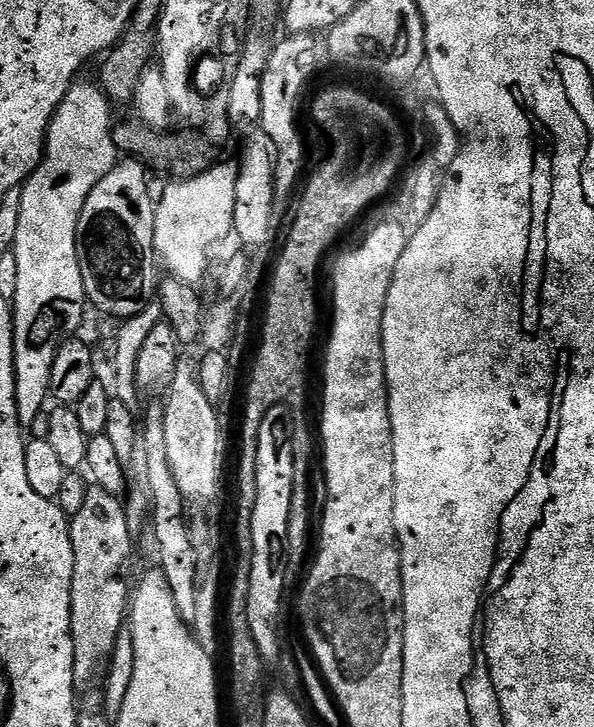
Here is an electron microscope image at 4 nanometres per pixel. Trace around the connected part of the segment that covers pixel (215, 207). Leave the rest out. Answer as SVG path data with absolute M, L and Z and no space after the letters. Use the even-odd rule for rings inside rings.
M217 162L210 170L198 174L189 180L173 179L172 184L164 188L164 193L158 196L156 204L156 217L154 218L154 242L156 254L161 265L168 267L167 275L173 280L181 280L187 284L199 285L199 280L208 272L208 255L212 247L219 240L233 235L235 183L239 178L239 167L235 163L224 164Z

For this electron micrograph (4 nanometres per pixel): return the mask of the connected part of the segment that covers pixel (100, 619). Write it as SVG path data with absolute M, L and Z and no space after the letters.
M95 486L89 487L85 494L85 501L82 504L76 516L71 517L68 525L70 530L70 542L74 546L74 578L72 579L72 597L70 598L70 618L72 619L72 641L74 642L74 682L77 689L88 690L92 683L96 680L96 675L101 675L102 669L109 663L109 657L112 655L112 650L115 648L116 638L125 627L126 613L130 608L130 584L124 580L120 580L120 575L124 572L124 567L128 564L128 559L132 556L132 544L134 544L134 537L130 534L127 526L127 514L125 512L125 505L122 503L121 497L111 496L106 490L97 488Z

